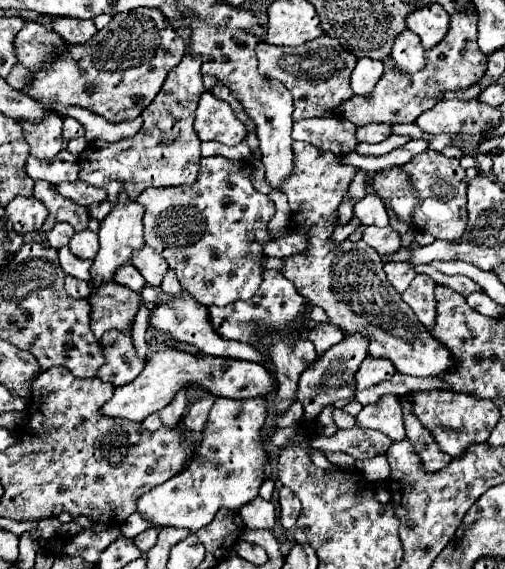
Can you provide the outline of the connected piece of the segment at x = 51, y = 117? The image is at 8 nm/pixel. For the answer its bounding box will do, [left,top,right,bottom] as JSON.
[19,110,63,158]

